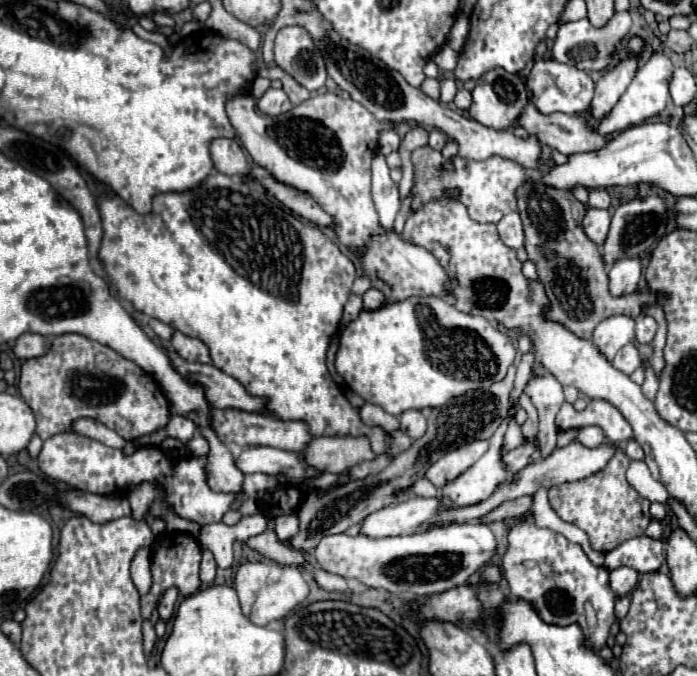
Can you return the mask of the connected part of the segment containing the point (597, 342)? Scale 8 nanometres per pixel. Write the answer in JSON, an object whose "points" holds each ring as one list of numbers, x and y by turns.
{"points":[[615,315,615,317,609,317,597,325,591,343,609,361,613,361,617,351,621,347,625,347,625,343,631,343,633,337,635,337,635,321,625,315]]}

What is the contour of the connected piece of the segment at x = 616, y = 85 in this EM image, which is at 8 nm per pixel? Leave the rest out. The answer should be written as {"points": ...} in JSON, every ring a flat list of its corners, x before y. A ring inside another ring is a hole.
{"points":[[631,35,627,41,627,57,621,59,613,69,609,69,595,85,595,97,591,103,591,113,595,119,605,117,619,97,629,87,631,79,637,73,639,67,639,55,645,49,645,41,639,35]]}

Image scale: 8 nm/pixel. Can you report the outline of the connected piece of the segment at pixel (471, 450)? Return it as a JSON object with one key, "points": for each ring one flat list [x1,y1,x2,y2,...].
{"points":[[485,441,467,443,465,447,459,447,457,451,449,451,449,455,437,459,437,463,433,463,425,475,437,489,441,489,447,481,459,477,465,469,469,469,487,449,489,443]]}

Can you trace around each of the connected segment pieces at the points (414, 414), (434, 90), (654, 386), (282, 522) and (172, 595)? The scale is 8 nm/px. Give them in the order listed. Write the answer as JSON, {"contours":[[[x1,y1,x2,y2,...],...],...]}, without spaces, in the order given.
{"contours":[[[405,411,401,417,401,431,405,431,411,439,419,439,421,435,425,435,425,429,427,429,427,421,425,417,421,415,421,411]],[[425,79,423,81,423,85,421,85,421,91,425,93,425,95,429,95,431,99,435,99,435,101,439,101,439,81,437,79]],[[645,361,643,365,645,365,645,383,643,383,643,393,645,393,647,399,653,401,655,395,657,395,657,391,659,391,659,381,657,381,657,377,653,375,653,369,651,369,649,361]],[[289,515,289,517,277,517,275,519,275,527,273,527,277,539,287,541,297,533,297,515]],[[169,589,159,605,159,617,167,623,173,615,175,615,175,601,177,601,177,591,175,589]]]}

